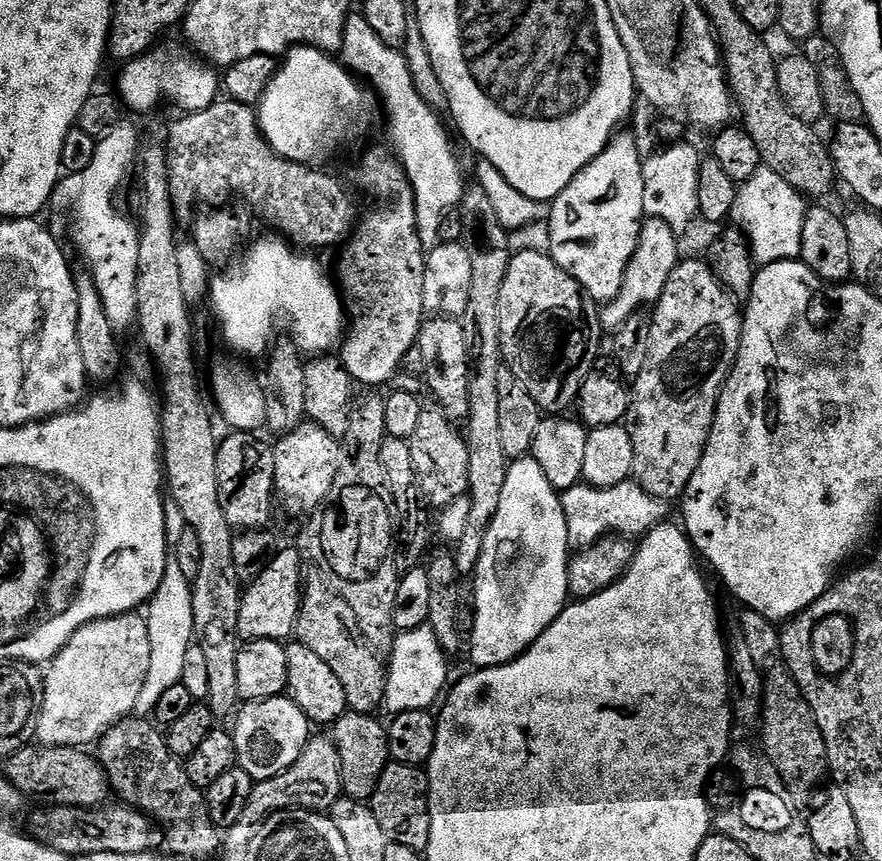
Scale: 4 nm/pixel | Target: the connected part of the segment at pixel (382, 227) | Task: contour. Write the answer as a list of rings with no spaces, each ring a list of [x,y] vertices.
[[[391,151],[368,152],[356,168],[356,184],[376,203],[376,209],[357,223],[350,239],[343,245],[344,284],[350,295],[356,299],[360,317],[351,321],[350,331],[343,341],[342,363],[357,385],[384,384],[400,368],[408,351],[417,347],[424,311],[424,261],[426,253],[419,242],[416,229],[415,194],[411,182],[400,160]]]

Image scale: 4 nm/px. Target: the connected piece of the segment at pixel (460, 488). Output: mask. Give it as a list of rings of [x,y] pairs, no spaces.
[[[421,411],[420,425],[412,435],[410,447],[414,471],[423,475],[427,503],[436,510],[452,505],[469,491],[469,454],[467,443],[452,429],[444,412]]]

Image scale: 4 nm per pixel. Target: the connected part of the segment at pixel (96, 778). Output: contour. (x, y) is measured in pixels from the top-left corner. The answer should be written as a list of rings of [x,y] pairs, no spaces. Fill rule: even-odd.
[[[25,746],[4,762],[4,775],[20,791],[21,795],[45,796],[45,801],[57,807],[101,807],[110,796],[108,779],[99,761],[87,751],[78,748],[45,748]],[[52,799],[52,800],[50,800]]]

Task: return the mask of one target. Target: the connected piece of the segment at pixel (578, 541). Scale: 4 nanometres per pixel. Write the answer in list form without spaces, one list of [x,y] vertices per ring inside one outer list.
[[[629,482],[613,488],[593,488],[592,485],[579,483],[575,488],[567,489],[560,501],[566,516],[568,542],[573,549],[591,548],[601,540],[619,534],[624,538],[643,537],[657,524],[665,523],[669,505],[656,500],[639,485]]]

